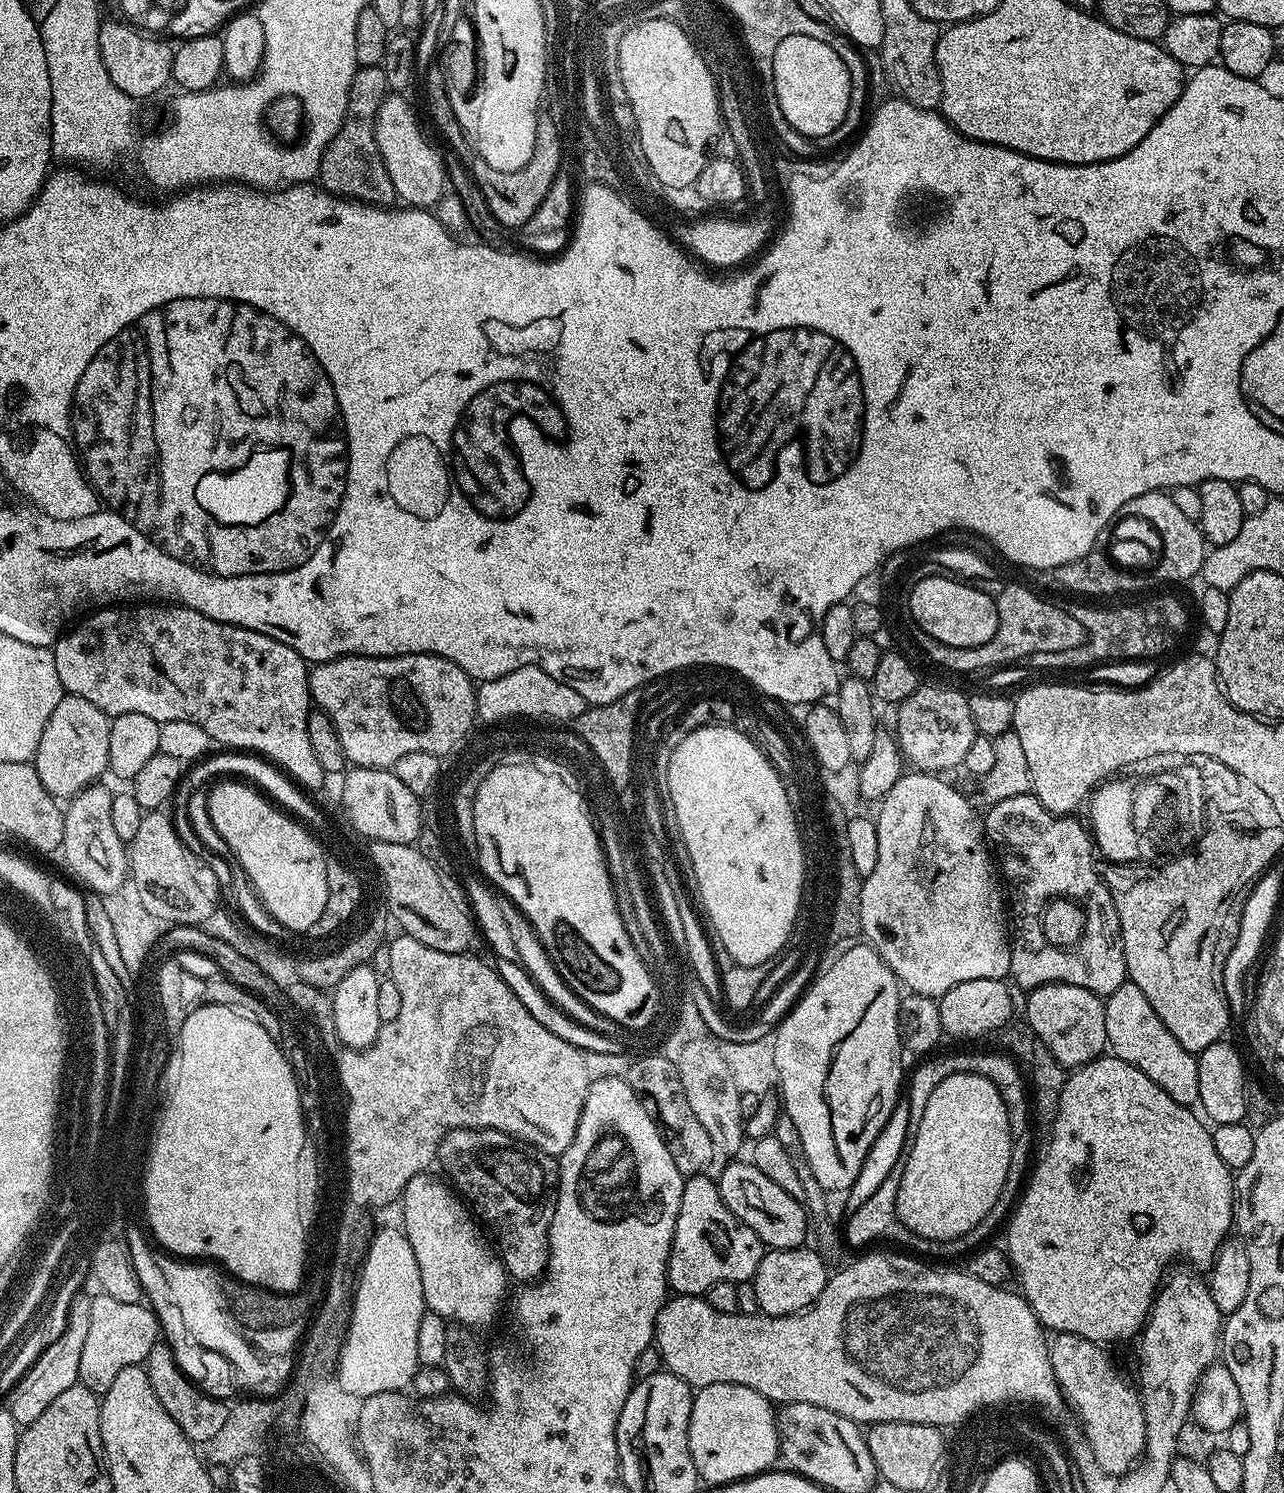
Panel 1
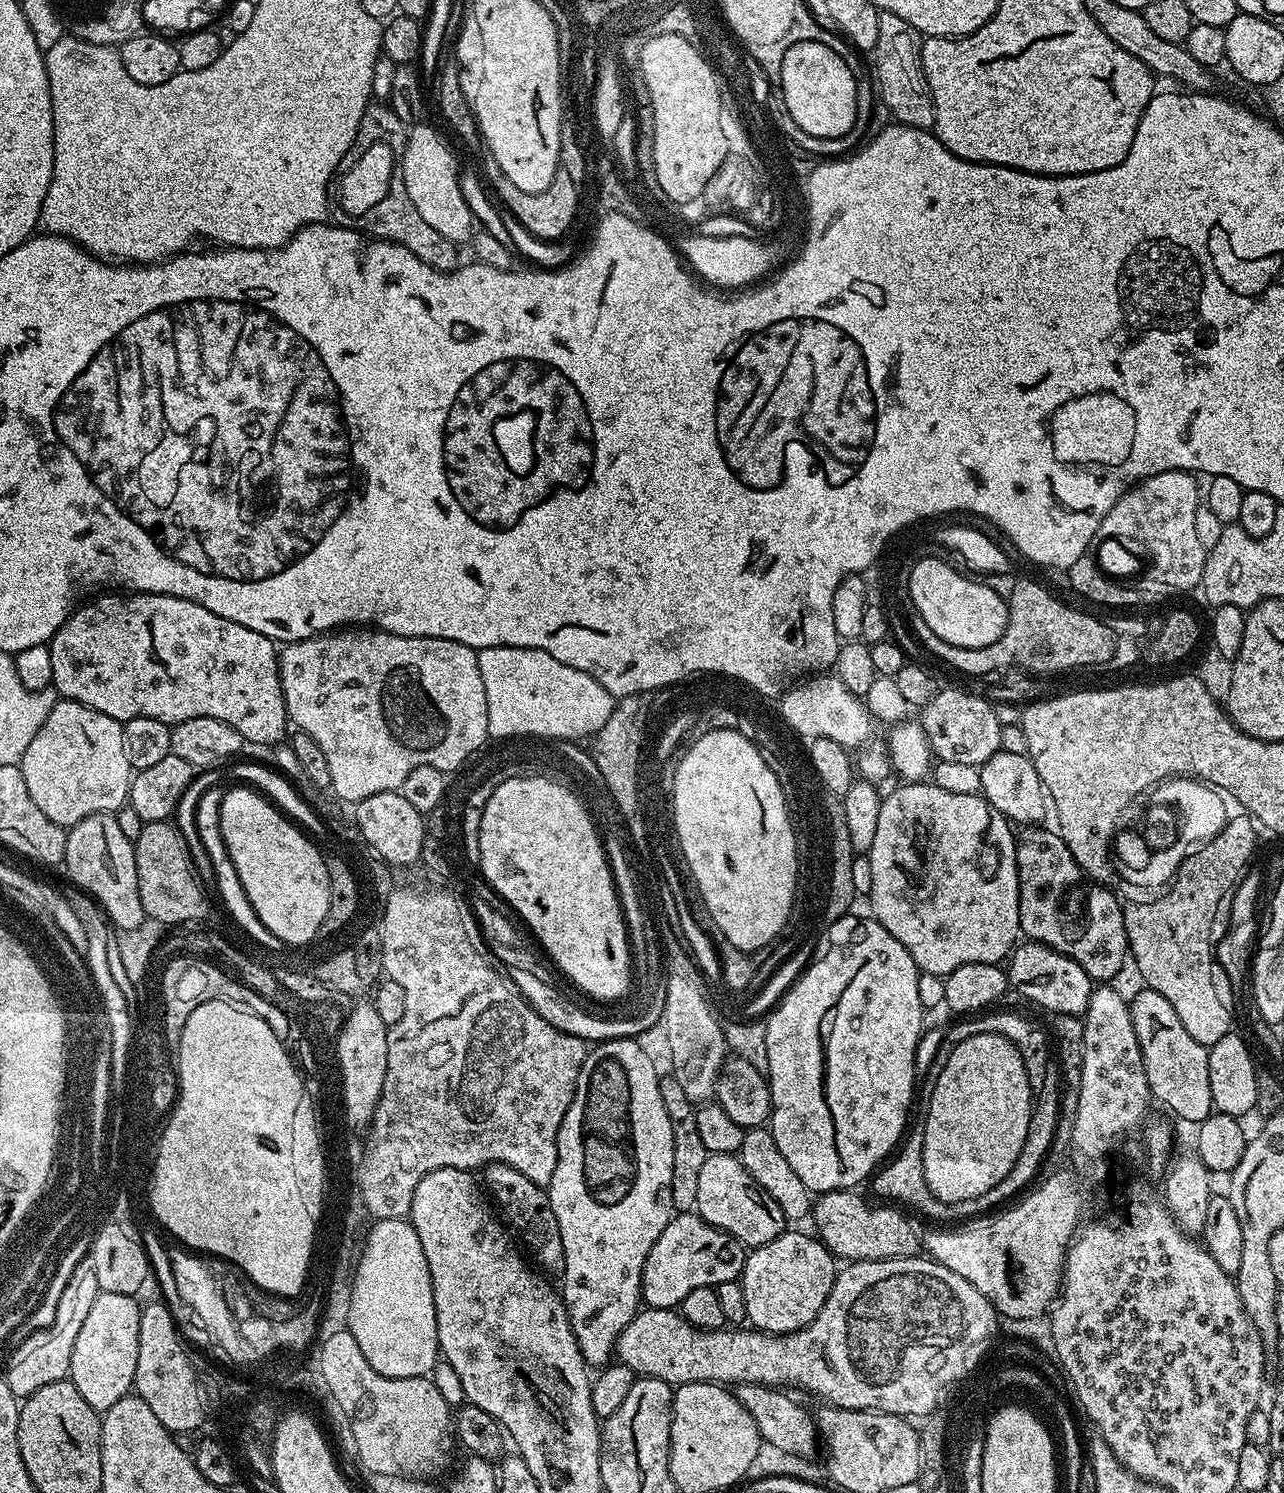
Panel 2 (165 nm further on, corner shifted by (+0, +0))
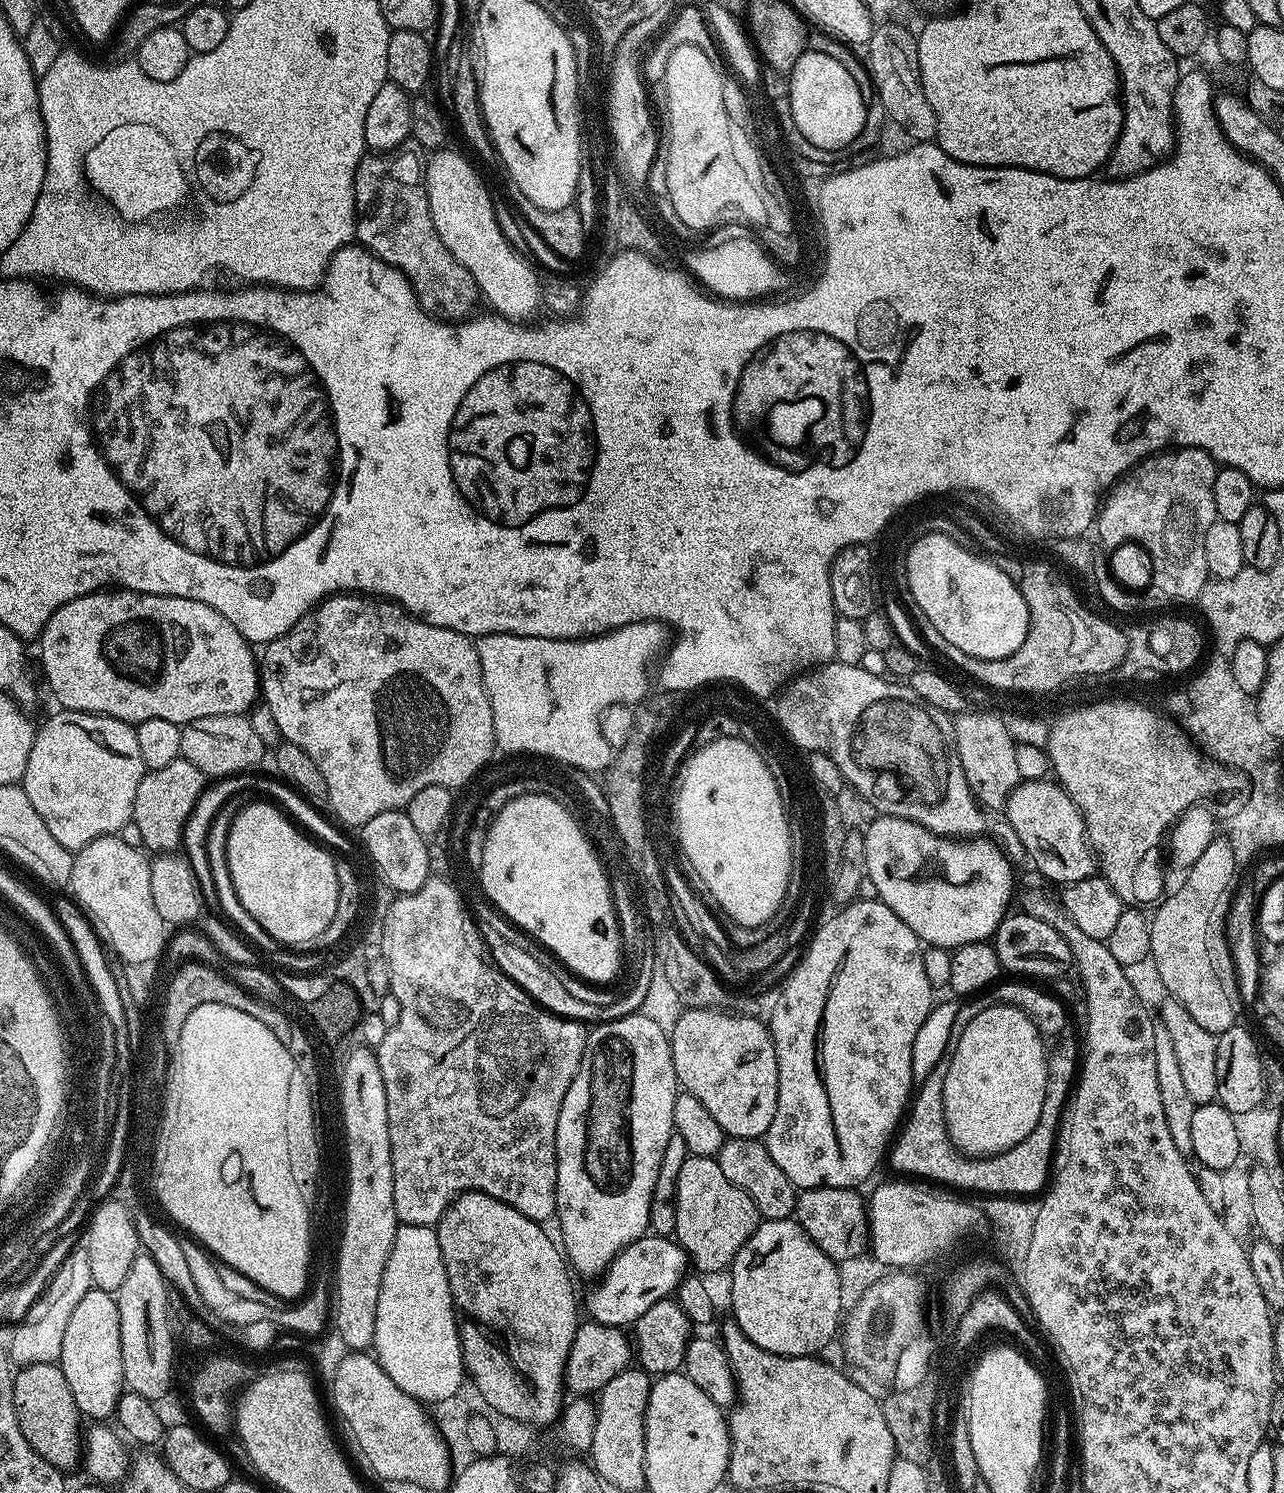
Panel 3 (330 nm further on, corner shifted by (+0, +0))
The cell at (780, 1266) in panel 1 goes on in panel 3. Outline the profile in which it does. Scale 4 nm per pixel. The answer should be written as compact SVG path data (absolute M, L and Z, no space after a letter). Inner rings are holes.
M795 1219L787 1220L764 1220L756 1227L754 1234L750 1234L750 1238L740 1248L739 1254L730 1265L730 1273L732 1272L732 1312L736 1324L750 1338L750 1342L754 1342L758 1346L762 1346L762 1350L773 1352L779 1356L816 1356L828 1343L832 1340L832 1335L837 1335L838 1329L842 1324L842 1309L845 1307L846 1301L842 1296L842 1288L839 1285L839 1270L837 1262L830 1259L826 1254L818 1248L818 1246L807 1236L802 1226L797 1224Z

